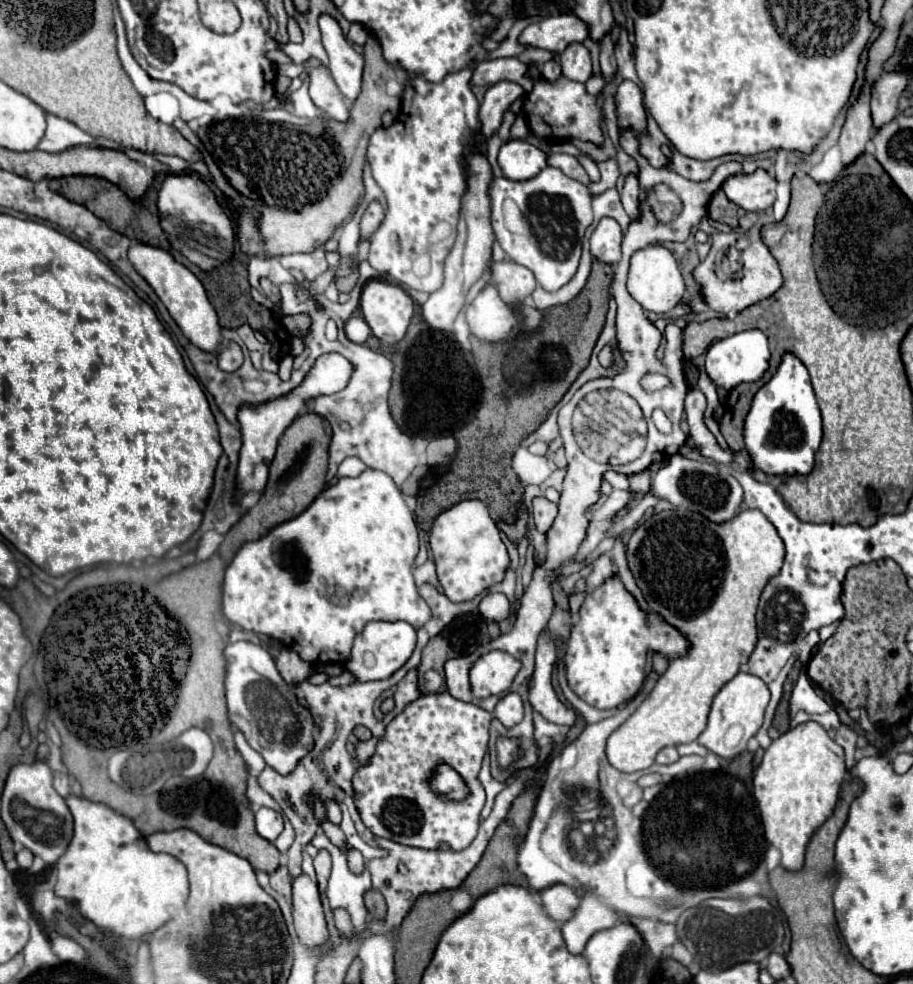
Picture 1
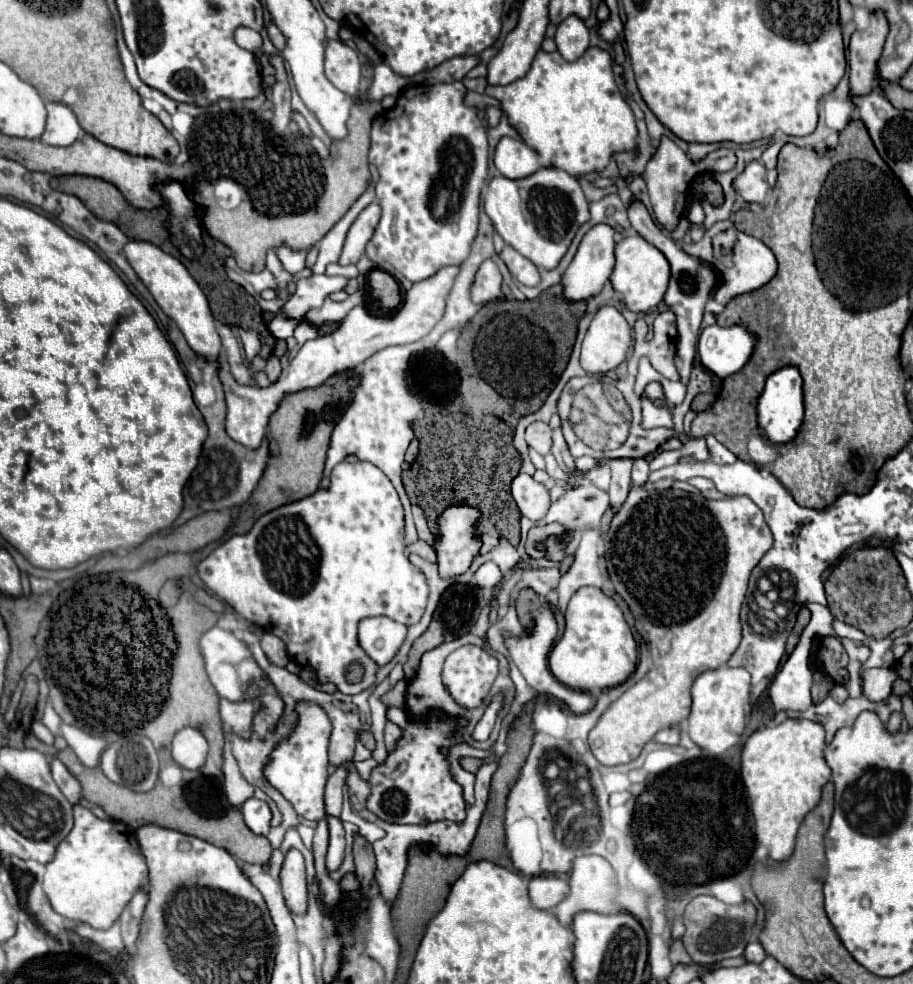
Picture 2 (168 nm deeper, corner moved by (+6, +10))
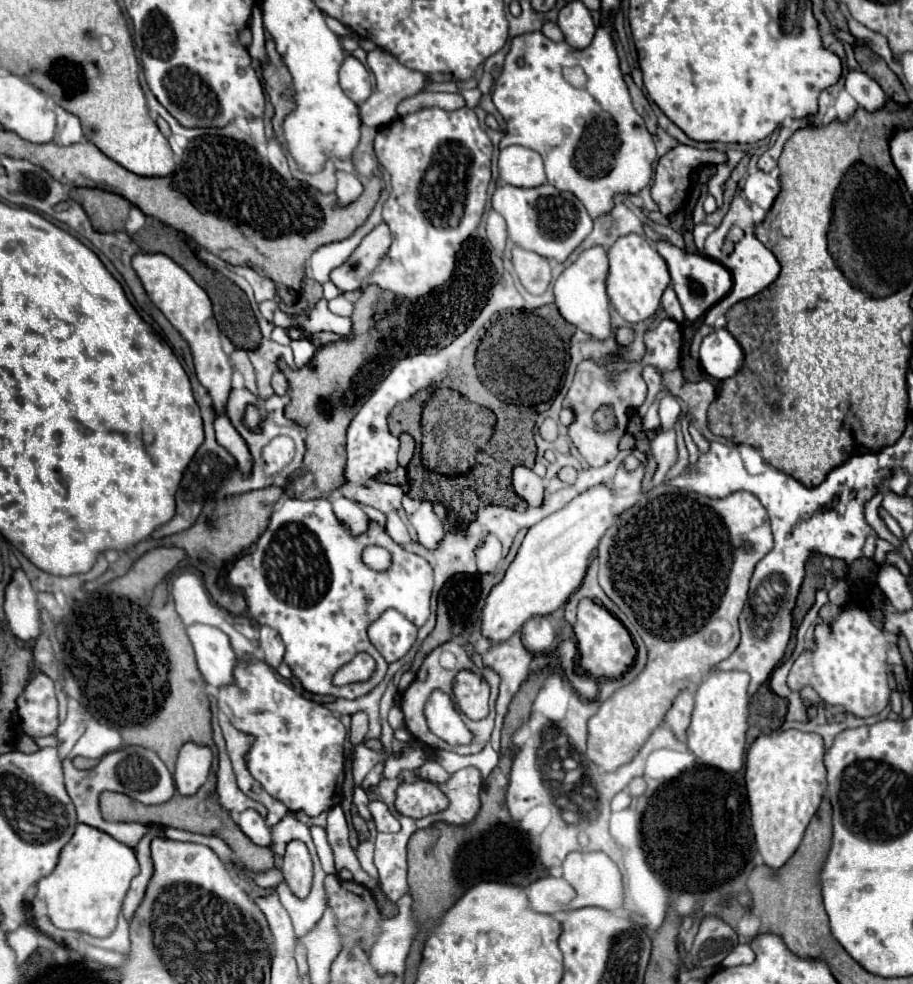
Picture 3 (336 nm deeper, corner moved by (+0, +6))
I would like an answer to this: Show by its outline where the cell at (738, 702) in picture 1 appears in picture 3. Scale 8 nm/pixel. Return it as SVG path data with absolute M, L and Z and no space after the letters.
M712 671L696 691L686 743L690 751L708 767L734 773L744 765L746 729L748 729L748 681L742 671Z

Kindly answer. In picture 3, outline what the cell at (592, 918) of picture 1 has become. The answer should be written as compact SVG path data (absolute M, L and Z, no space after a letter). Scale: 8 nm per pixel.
M574 851L568 853L564 865L564 879L574 887L576 897L574 901L570 901L570 909L580 909L580 907L600 907L600 909L620 909L622 907L622 877L620 871L616 867L616 863L602 851L596 853L582 853L582 851Z

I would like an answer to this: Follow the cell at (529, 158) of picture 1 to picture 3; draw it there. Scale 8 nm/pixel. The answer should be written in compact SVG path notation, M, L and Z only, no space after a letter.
M510 145L500 151L500 181L514 187L540 187L546 183L542 157L526 147Z

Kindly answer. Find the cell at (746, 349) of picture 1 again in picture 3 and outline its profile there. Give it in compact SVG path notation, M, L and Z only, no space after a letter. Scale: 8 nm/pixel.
M726 329L712 331L700 345L700 363L704 371L714 379L728 379L738 373L742 359L744 353L740 345Z

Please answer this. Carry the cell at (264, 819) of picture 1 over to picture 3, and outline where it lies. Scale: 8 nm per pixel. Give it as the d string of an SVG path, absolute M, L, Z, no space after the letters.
M248 809L244 813L240 813L240 821L238 821L238 827L244 831L244 835L256 843L256 845L270 845L272 839L270 839L270 829L264 821L264 817L260 817L254 809Z

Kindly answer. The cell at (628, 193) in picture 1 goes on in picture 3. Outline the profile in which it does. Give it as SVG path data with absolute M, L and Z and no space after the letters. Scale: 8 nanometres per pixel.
M656 241L654 243L656 251L664 257L666 265L668 265L668 271L670 271L670 277L672 277L672 283L674 283L674 291L678 295L678 301L684 309L684 315L686 315L686 321L684 323L694 323L696 319L700 319L712 305L716 305L722 297L728 295L730 291L730 285L732 285L732 277L728 275L726 267L718 265L718 261L714 259L708 259L708 257L702 257L702 255L690 255L690 253L684 253L682 249L670 245L668 241Z

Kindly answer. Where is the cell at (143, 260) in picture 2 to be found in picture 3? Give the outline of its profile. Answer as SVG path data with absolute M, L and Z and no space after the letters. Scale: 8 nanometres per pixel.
M138 253L132 259L132 267L134 267L136 275L140 277L150 301L164 313L164 317L172 323L172 327L190 345L196 377L198 377L200 385L206 387L206 391L208 391L208 395L212 397L212 403L214 403L212 407L214 407L214 413L216 413L216 419L214 419L216 441L236 459L240 473L248 477L252 473L252 463L254 461L252 461L252 453L250 453L246 441L232 427L232 423L226 415L226 401L228 401L228 393L232 389L232 365L230 365L228 355L222 349L220 329L218 329L218 323L214 319L212 303L210 303L206 291L180 265L176 265L170 257L166 257L162 253Z

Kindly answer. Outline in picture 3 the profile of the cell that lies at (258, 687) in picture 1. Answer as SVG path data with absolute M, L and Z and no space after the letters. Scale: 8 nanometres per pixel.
M202 623L188 625L186 633L194 647L198 671L204 681L214 687L228 685L236 665L236 655L230 649L230 639L220 629Z

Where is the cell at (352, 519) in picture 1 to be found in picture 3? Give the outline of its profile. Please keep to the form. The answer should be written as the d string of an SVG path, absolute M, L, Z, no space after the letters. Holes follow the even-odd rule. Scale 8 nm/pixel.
M282 497L282 501L276 505L272 513L268 529L258 539L258 547L252 553L234 561L232 571L228 571L228 583L244 591L248 613L260 625L268 625L280 633L286 645L284 663L288 663L292 675L296 675L304 691L314 695L334 695L334 697L354 699L374 689L374 685L378 685L378 681L384 679L388 669L384 657L374 649L374 645L370 645L366 627L370 625L370 621L374 621L382 611L390 607L406 615L416 627L422 627L426 623L426 617L430 615L430 593L432 593L434 577L430 563L426 559L404 551L398 543L392 541L392 537L378 523L372 523L364 535L352 537L348 529L332 513L328 499L302 501L302 499ZM368 545L380 545L392 553L392 567L388 571L384 573L372 571L362 563L360 555ZM360 651L368 651L376 661L376 669L372 675L374 683L350 683L344 687L334 687L332 685L334 673L342 665L350 663L352 657Z

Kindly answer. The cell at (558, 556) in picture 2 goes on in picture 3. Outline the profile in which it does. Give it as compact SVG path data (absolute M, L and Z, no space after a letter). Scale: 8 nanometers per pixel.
M600 483L528 529L518 555L506 569L502 581L494 585L486 597L480 613L480 631L486 639L490 639L494 645L504 643L518 633L530 617L550 615L566 605L570 595L582 585L590 553L616 519L614 501L614 489Z

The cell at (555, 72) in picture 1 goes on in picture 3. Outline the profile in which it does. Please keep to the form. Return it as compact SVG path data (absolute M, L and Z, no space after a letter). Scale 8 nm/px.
M546 21L546 23L542 25L542 33L544 33L546 37L550 37L552 41L562 41L562 39L564 39L560 27L558 27L556 23L552 23L552 21Z

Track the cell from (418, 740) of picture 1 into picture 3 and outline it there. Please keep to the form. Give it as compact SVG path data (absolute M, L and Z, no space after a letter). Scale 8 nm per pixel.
M406 781L398 787L396 809L408 817L424 817L446 809L448 801L442 797L442 791L430 781Z

